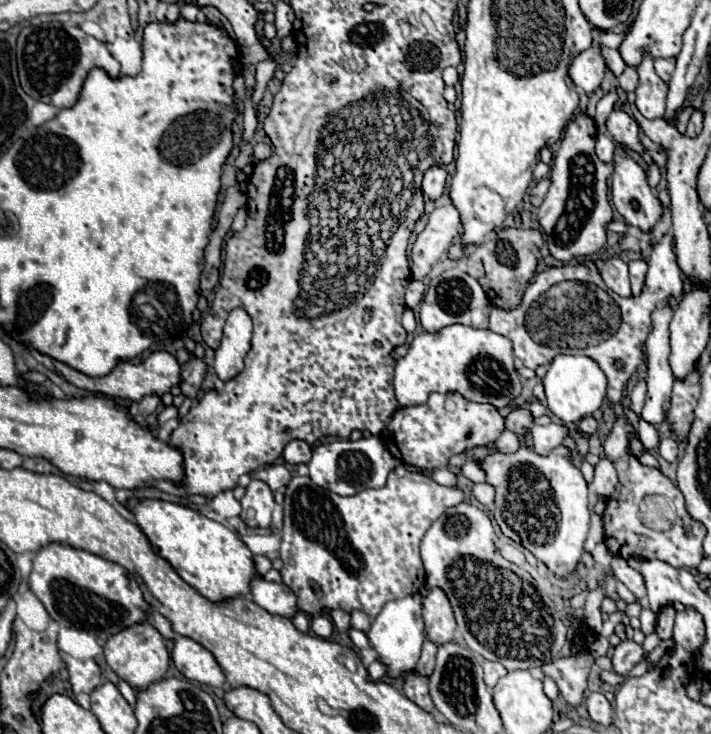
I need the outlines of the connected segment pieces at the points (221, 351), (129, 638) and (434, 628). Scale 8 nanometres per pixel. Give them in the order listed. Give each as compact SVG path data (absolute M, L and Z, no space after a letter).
M236 308L230 312L224 338L220 348L216 350L214 370L220 380L230 380L244 368L244 356L250 350L250 336L252 336L252 320L244 308Z
M138 622L136 626L128 626L118 634L110 636L104 646L104 656L108 666L134 688L146 688L148 684L162 680L170 664L166 640L150 622Z
M434 588L422 604L422 618L426 626L426 638L436 646L452 642L456 632L456 620L452 606L446 594L440 588Z

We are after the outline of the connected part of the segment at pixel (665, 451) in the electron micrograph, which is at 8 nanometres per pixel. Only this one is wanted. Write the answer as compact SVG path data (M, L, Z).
M672 436L662 438L658 450L660 450L660 456L662 456L664 460L668 460L668 462L674 462L674 460L678 458L678 442L676 442Z

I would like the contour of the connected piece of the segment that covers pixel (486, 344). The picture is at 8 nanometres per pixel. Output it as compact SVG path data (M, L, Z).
M452 324L436 334L414 336L408 354L396 362L394 390L400 406L416 406L428 400L430 392L460 392L472 402L488 402L496 408L512 404L522 384L514 368L512 342L492 330Z

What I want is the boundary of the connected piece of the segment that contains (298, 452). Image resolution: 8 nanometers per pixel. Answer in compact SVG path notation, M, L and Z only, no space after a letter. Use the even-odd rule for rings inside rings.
M292 440L286 444L282 456L288 464L302 464L312 458L312 448L304 440Z

